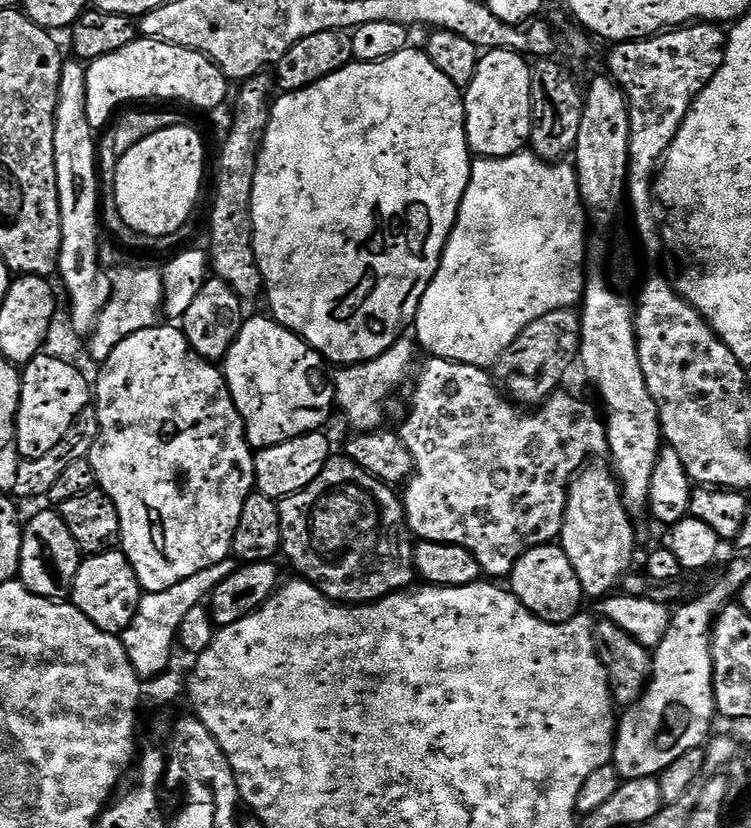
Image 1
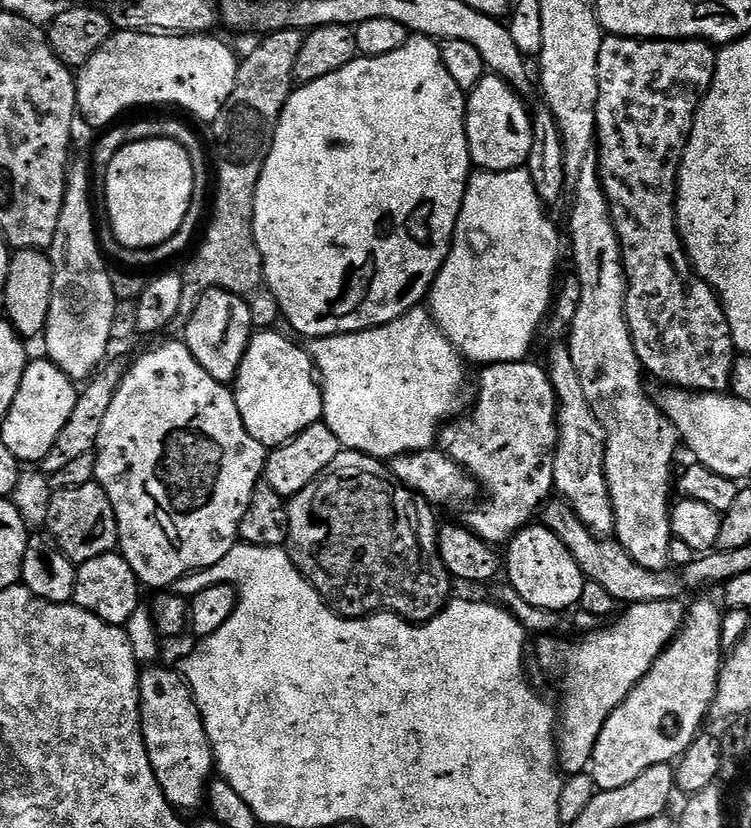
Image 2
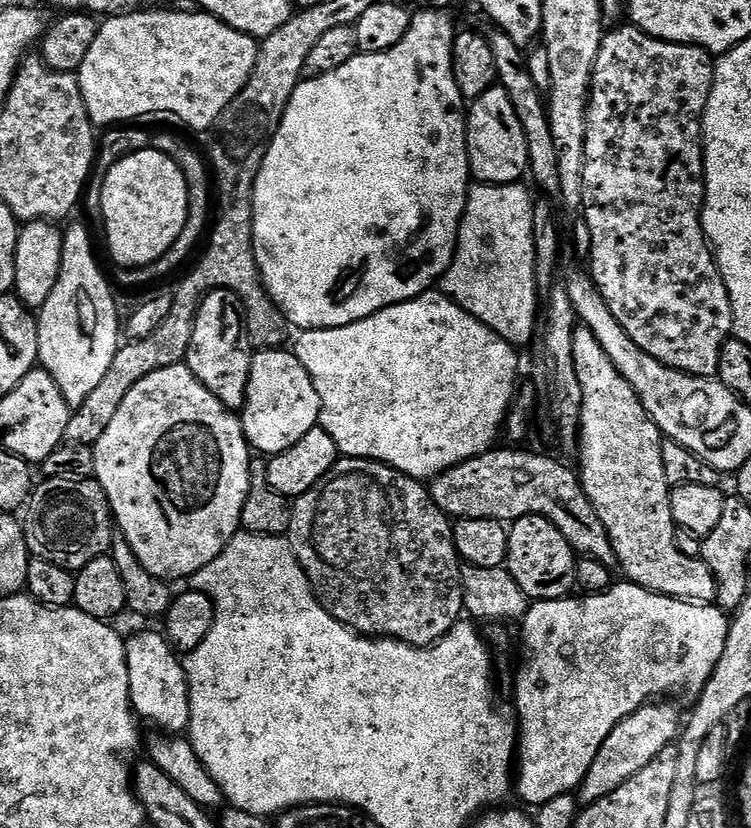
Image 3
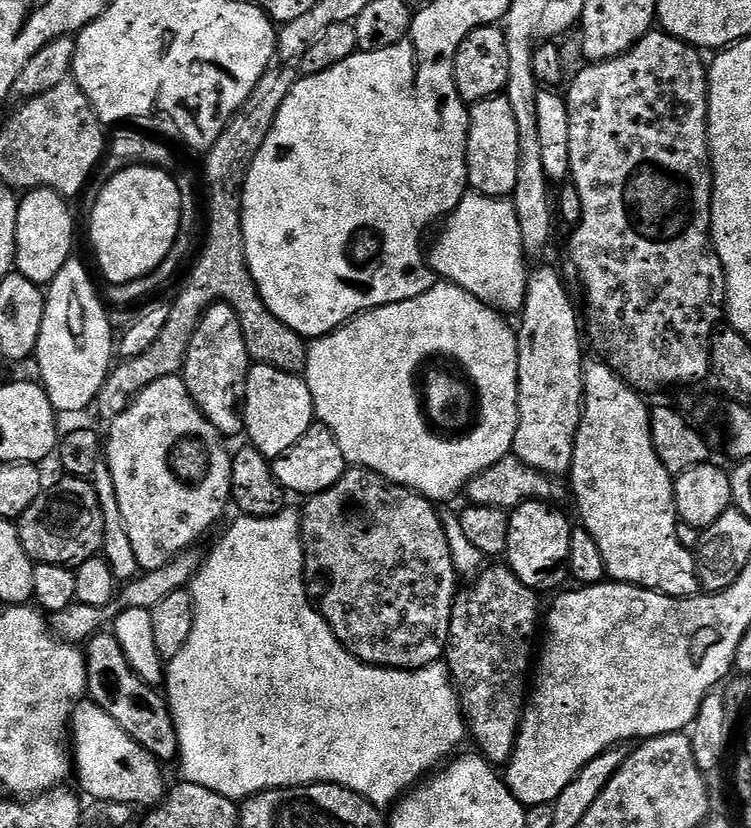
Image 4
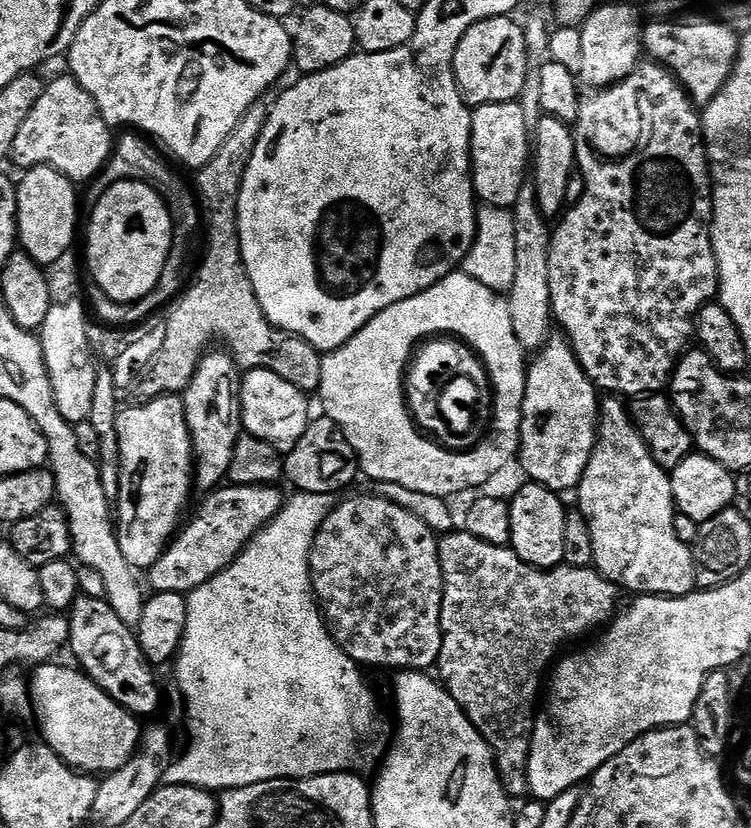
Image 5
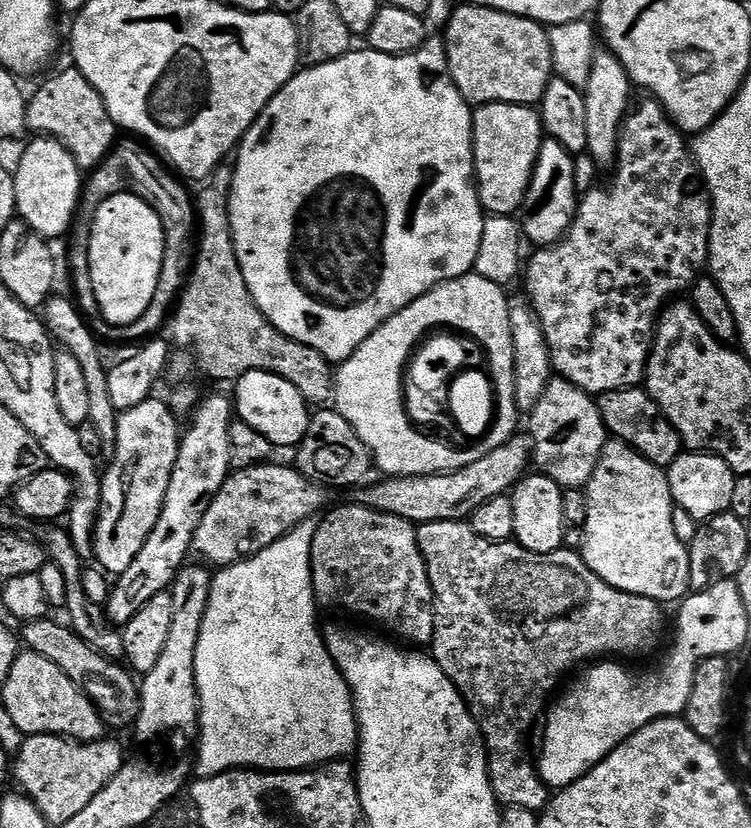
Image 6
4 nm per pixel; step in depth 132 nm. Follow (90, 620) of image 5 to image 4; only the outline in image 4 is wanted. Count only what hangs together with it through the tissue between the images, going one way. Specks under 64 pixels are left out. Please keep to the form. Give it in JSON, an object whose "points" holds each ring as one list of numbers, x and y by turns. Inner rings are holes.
{"points":[[108,630,97,632,91,640,87,641,86,659,88,661,87,695,90,697,91,703,106,710,118,722,118,726,122,726,122,730,126,730,126,734,130,734,133,742,141,744,157,760,175,761,180,755,180,743,176,733,176,723,172,721,172,711,168,708,168,701,161,693,160,696,156,693,159,691,153,685,142,682,142,678,138,678,138,674,134,674,130,662,126,662,126,654,122,654,122,646,118,646,118,638,115,634]]}

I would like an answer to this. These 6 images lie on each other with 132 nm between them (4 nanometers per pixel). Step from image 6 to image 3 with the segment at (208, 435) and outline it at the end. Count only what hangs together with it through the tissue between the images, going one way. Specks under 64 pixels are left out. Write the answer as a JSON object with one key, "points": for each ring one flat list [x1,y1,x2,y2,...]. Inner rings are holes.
{"points":[[213,288,200,301,200,309,192,320,192,333,186,363,188,369,222,402,233,410,244,407,248,375,253,353,248,342,248,329,244,326,244,313,240,300,224,288]]}

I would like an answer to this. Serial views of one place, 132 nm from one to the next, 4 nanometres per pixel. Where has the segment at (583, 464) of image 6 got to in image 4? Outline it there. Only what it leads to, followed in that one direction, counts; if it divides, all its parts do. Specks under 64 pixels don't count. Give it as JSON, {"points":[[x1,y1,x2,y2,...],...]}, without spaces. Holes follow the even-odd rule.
{"points":[[550,265,532,268,528,274,524,307,518,313,520,324,516,328,518,342,518,430,514,434,512,451,526,466,544,472,553,478,564,478,572,471,574,446,580,419,584,413,584,362,586,353,580,345,582,324,576,321,576,308,572,296,560,277,560,272]]}

